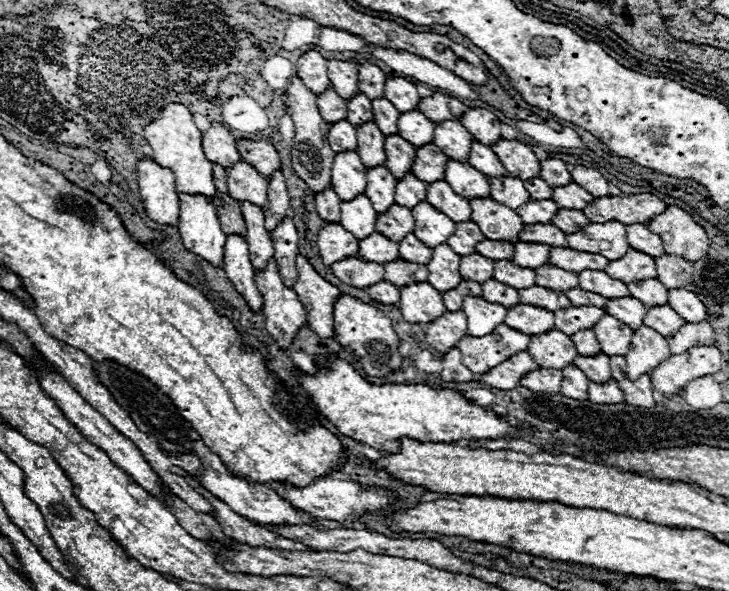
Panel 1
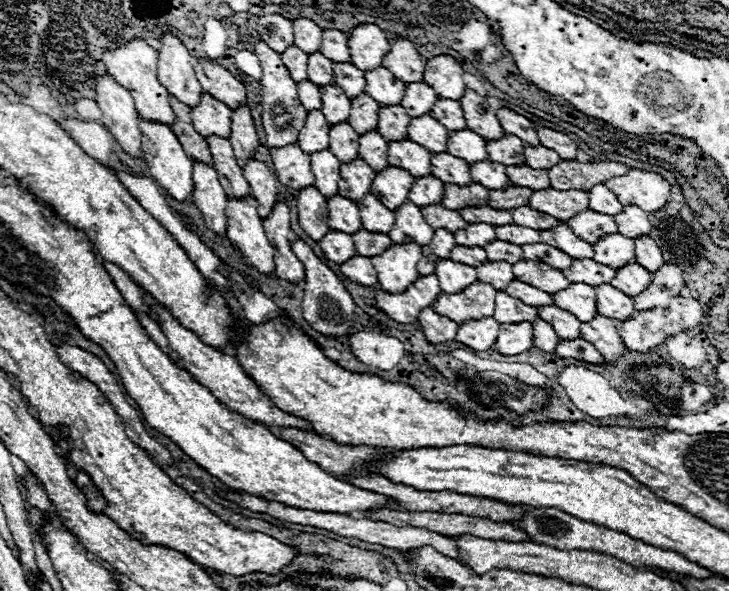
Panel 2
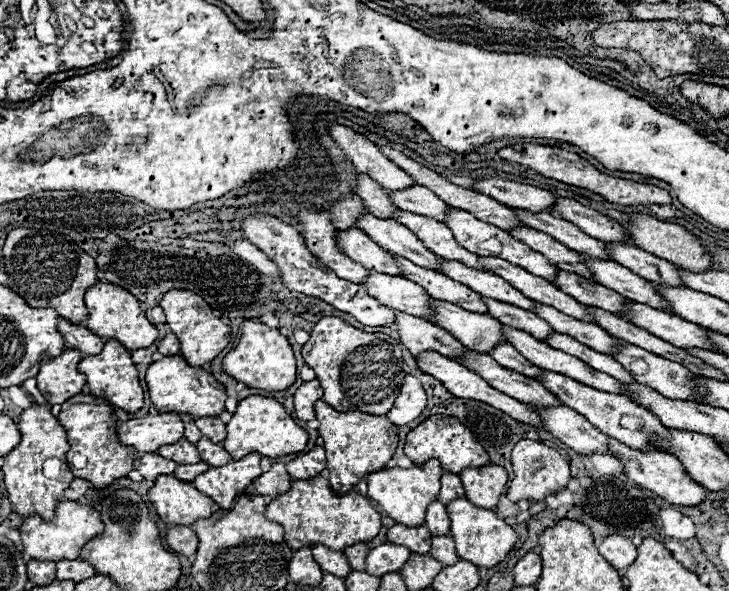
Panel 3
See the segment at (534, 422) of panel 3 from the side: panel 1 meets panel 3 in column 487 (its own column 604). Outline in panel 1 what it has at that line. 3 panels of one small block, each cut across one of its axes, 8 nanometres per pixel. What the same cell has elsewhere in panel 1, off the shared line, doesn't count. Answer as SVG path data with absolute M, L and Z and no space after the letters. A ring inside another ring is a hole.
M608 380L604 384L588 382L588 398L596 404L618 404L624 402L624 394L618 388L616 380Z

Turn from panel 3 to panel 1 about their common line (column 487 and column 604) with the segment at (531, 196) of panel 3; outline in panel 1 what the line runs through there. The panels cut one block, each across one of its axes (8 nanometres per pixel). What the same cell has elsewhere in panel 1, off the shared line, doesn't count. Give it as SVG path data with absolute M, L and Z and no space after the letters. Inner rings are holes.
M576 164L570 174L572 174L572 182L580 184L594 198L600 198L600 196L606 196L608 194L608 182L606 182L606 178L598 170Z

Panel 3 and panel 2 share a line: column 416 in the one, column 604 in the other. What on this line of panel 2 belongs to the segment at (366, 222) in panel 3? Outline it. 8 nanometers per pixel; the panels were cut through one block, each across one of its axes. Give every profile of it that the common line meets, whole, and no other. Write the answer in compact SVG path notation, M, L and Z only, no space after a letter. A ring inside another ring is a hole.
M612 234L604 236L600 242L594 244L594 260L600 264L608 264L610 268L618 270L630 262L636 262L634 254L634 240L622 236L622 234Z

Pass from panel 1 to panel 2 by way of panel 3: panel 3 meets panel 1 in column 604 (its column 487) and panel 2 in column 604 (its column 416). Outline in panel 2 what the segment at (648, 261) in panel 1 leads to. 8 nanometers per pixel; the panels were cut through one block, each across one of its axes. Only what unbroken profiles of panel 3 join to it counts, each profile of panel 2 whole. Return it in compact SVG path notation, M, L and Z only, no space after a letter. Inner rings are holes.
M584 210L574 216L572 220L568 220L568 226L572 228L572 232L576 232L576 236L580 236L580 240L586 240L588 244L596 244L602 236L618 232L612 216L604 216L592 210Z

